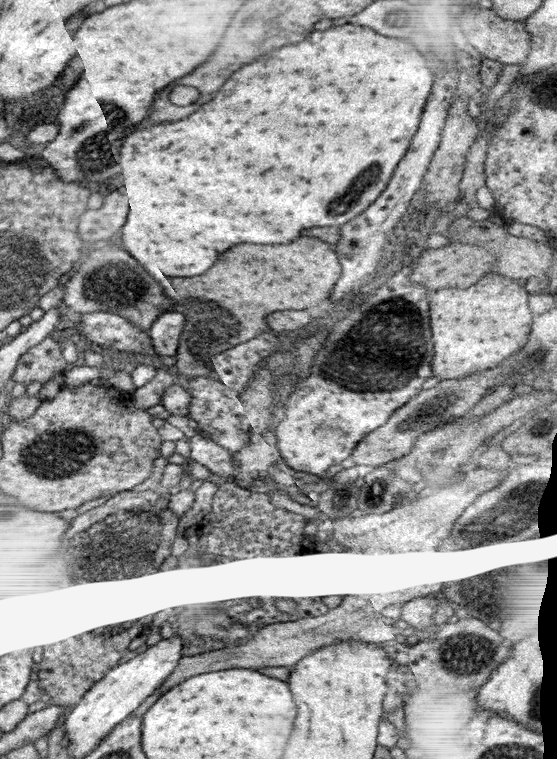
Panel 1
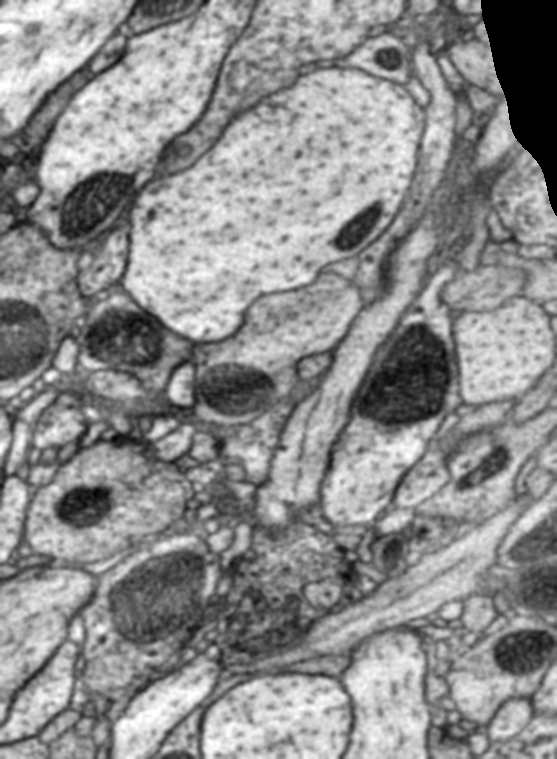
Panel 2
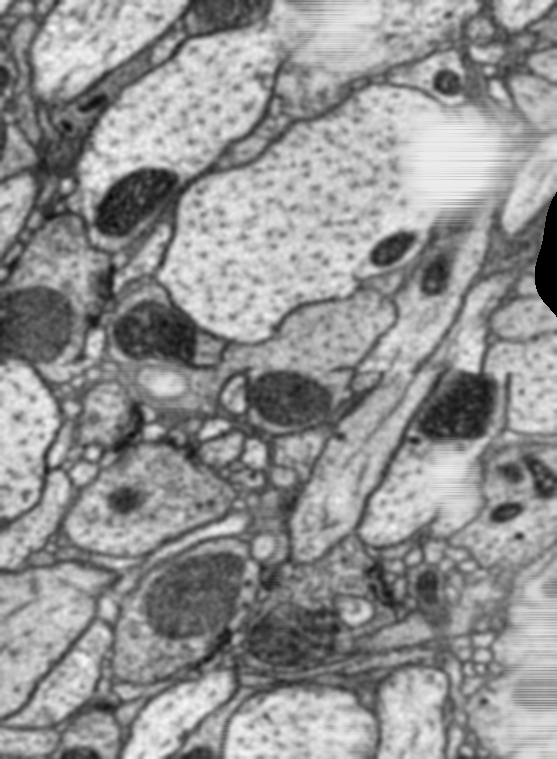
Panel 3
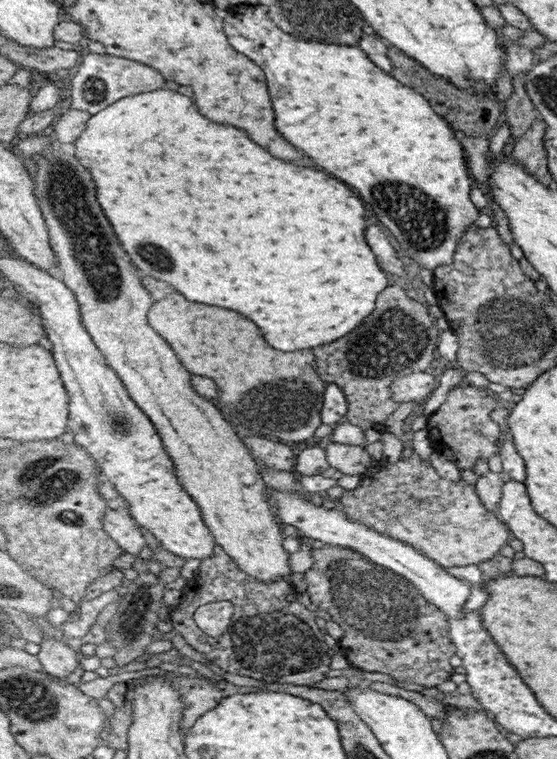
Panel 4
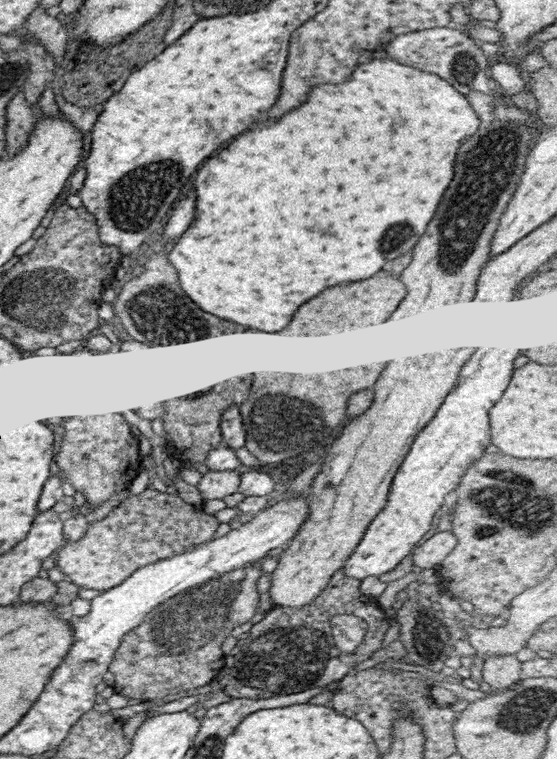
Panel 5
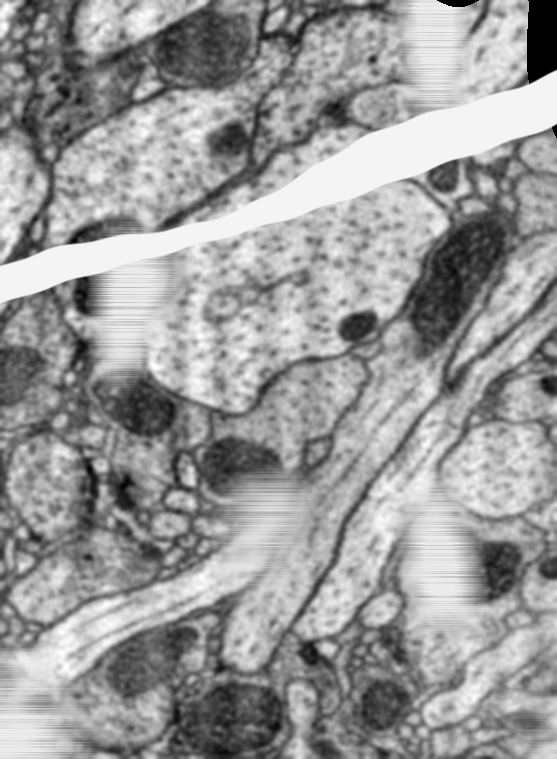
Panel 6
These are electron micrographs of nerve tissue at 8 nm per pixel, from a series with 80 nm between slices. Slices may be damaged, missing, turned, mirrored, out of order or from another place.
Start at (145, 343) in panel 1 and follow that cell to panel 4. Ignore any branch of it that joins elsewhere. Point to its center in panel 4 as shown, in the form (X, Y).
(416, 387)

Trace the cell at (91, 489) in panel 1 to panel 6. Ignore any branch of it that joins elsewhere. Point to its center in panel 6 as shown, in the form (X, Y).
(103, 561)

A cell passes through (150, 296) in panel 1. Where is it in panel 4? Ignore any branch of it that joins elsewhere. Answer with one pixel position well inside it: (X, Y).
(400, 338)

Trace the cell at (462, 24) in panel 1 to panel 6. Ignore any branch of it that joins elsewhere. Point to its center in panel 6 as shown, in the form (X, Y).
(544, 202)

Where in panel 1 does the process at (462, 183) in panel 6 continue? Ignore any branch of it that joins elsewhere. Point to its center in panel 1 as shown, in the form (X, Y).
(392, 17)

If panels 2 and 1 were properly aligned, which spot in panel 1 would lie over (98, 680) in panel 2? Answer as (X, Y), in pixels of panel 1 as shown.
(55, 672)

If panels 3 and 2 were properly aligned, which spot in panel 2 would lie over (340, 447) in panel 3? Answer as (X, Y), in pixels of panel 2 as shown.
(293, 434)

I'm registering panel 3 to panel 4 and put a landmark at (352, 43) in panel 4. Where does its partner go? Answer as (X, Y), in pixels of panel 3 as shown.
(193, 35)

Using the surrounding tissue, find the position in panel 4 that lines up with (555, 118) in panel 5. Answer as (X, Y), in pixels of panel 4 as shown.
(0, 139)

